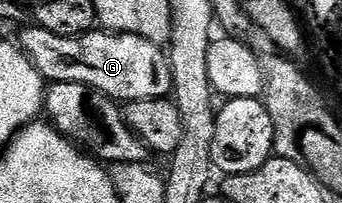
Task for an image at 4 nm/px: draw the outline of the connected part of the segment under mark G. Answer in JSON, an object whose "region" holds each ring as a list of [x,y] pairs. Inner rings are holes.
{"region":[[[38,26],[30,27],[17,36],[17,43],[43,75],[44,81],[57,84],[81,82],[112,96],[116,102],[161,100],[172,95],[175,78],[171,57],[164,45],[128,32],[92,30],[83,36],[65,38],[49,34],[49,30]]]}

